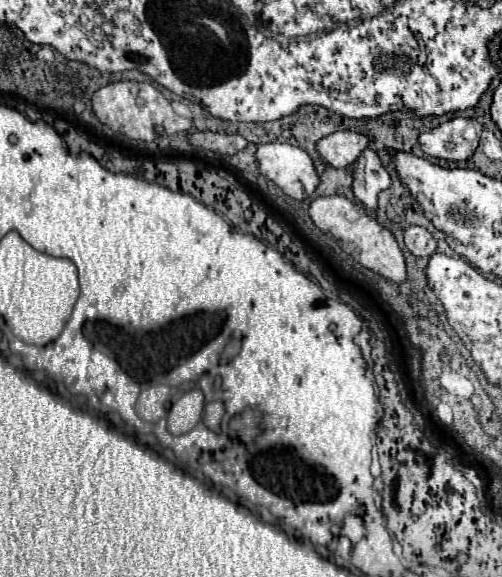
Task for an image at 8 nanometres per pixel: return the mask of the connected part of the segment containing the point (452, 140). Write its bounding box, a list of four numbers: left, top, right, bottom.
[418,117,482,161]

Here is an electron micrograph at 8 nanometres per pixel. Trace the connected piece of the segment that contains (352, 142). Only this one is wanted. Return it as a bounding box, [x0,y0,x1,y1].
[316,131,370,169]

